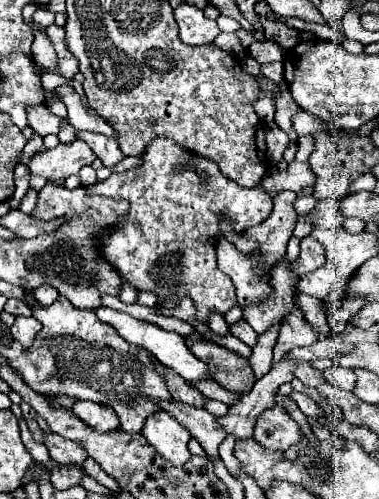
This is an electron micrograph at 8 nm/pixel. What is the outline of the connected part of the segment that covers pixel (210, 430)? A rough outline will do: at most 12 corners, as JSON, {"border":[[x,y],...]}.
{"border":[[159,401],[209,457],[225,439],[219,417],[183,403]]}

